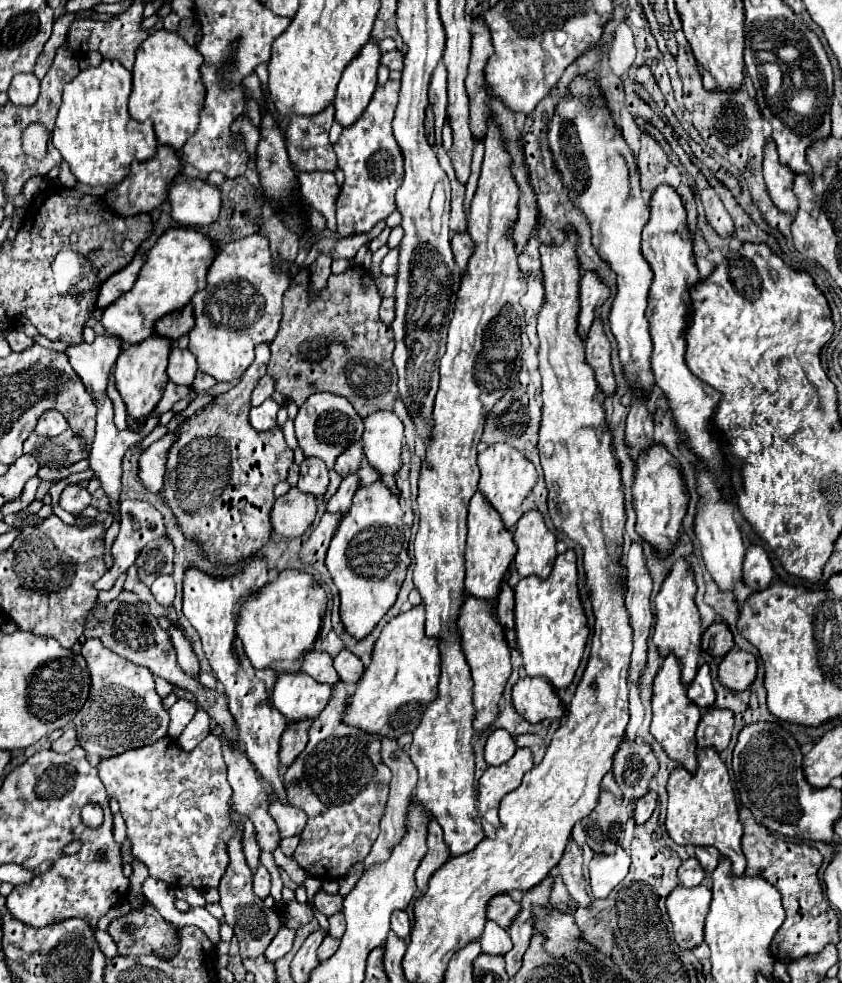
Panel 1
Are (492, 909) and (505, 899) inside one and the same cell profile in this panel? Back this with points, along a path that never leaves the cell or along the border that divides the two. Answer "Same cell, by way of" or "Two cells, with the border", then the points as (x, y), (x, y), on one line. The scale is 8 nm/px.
Same cell, by way of (500, 908)

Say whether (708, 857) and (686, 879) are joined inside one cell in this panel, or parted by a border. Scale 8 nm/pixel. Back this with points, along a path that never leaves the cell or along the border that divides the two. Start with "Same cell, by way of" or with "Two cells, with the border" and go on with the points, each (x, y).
Two cells, with the border (692, 853), (697, 857), (697, 860), (699, 860), (700, 865), (704, 868), (704, 871), (709, 876)

